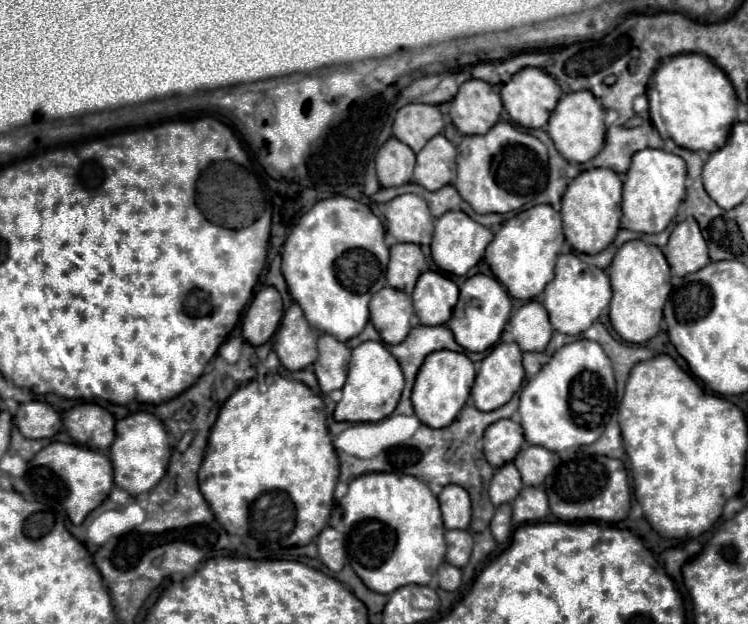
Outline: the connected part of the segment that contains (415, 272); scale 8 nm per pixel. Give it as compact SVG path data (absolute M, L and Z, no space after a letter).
M393 244L391 246L391 260L387 266L389 286L411 294L423 270L425 270L425 256L417 244Z

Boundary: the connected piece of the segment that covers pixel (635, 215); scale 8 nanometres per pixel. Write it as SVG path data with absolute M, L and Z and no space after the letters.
M655 148L635 152L631 166L627 170L627 180L623 182L621 228L643 234L663 232L675 218L679 204L685 198L685 178L687 178L687 164L681 156Z

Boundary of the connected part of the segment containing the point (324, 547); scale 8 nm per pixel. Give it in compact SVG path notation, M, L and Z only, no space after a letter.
M327 526L323 532L317 536L317 550L321 562L333 570L339 572L345 564L345 548L343 548L343 534L339 534L335 528Z

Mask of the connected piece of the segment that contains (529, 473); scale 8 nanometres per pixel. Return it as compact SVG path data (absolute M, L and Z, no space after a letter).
M525 446L521 448L513 464L519 468L519 474L523 476L525 486L527 484L541 486L545 476L553 468L553 454L543 446Z

